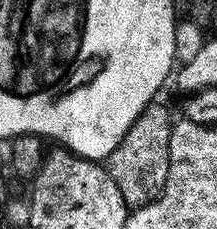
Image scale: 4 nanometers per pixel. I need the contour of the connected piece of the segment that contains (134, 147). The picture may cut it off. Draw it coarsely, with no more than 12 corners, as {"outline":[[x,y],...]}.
{"outline":[[148,104],[104,161],[130,209],[169,175],[173,122]]}

